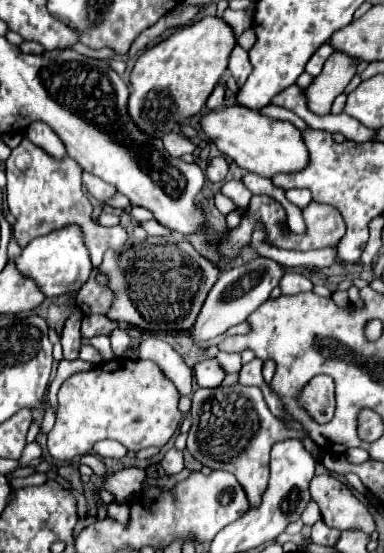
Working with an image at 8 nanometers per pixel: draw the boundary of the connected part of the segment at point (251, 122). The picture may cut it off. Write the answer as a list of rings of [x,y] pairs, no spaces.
[[[241,104],[223,106],[219,110],[205,112],[199,120],[199,126],[203,134],[219,148],[221,154],[233,158],[241,168],[265,178],[271,178],[277,172],[303,170],[309,160],[301,132],[291,122],[273,120]]]

